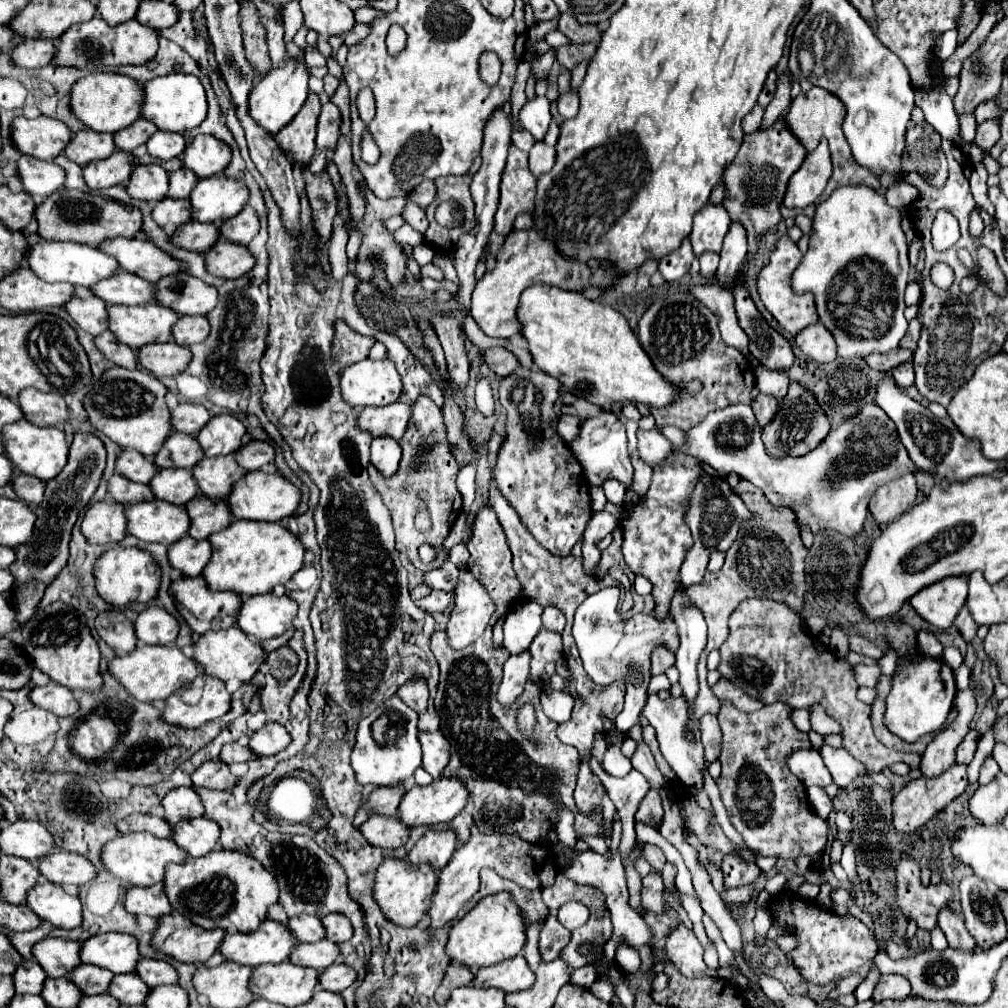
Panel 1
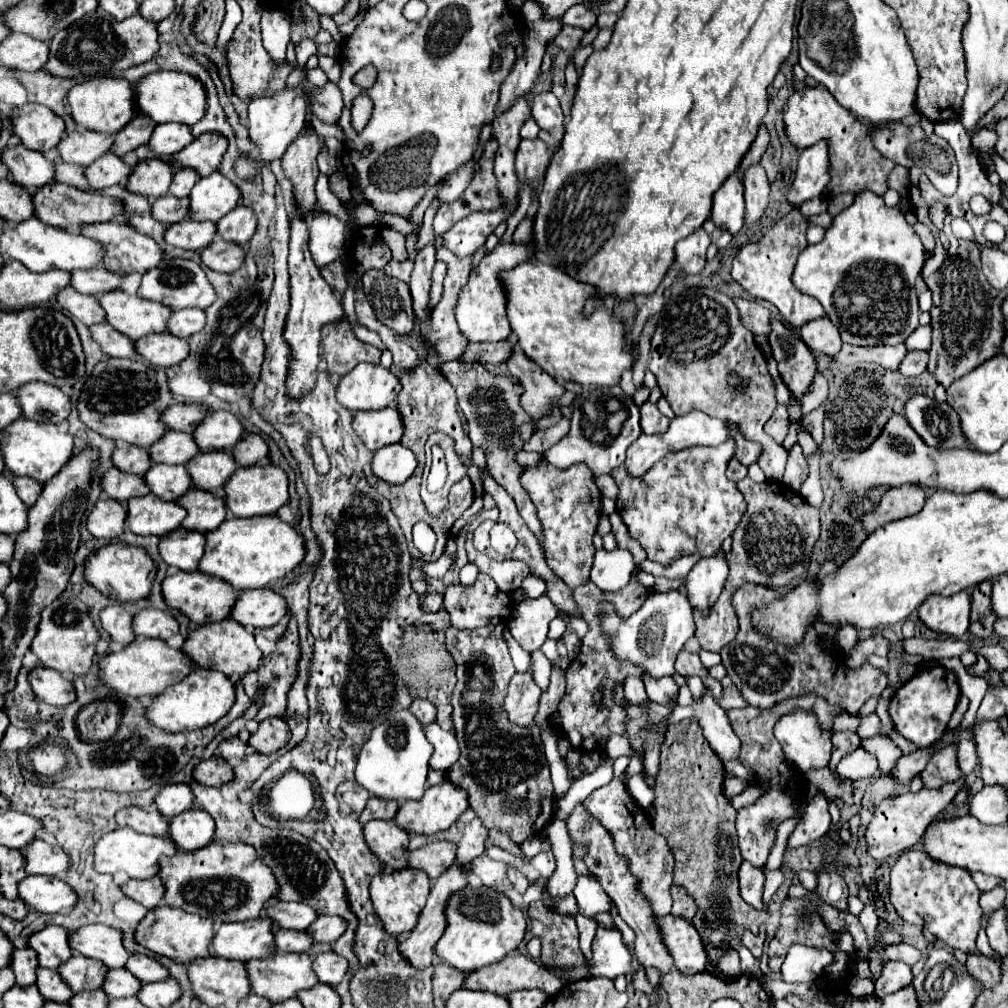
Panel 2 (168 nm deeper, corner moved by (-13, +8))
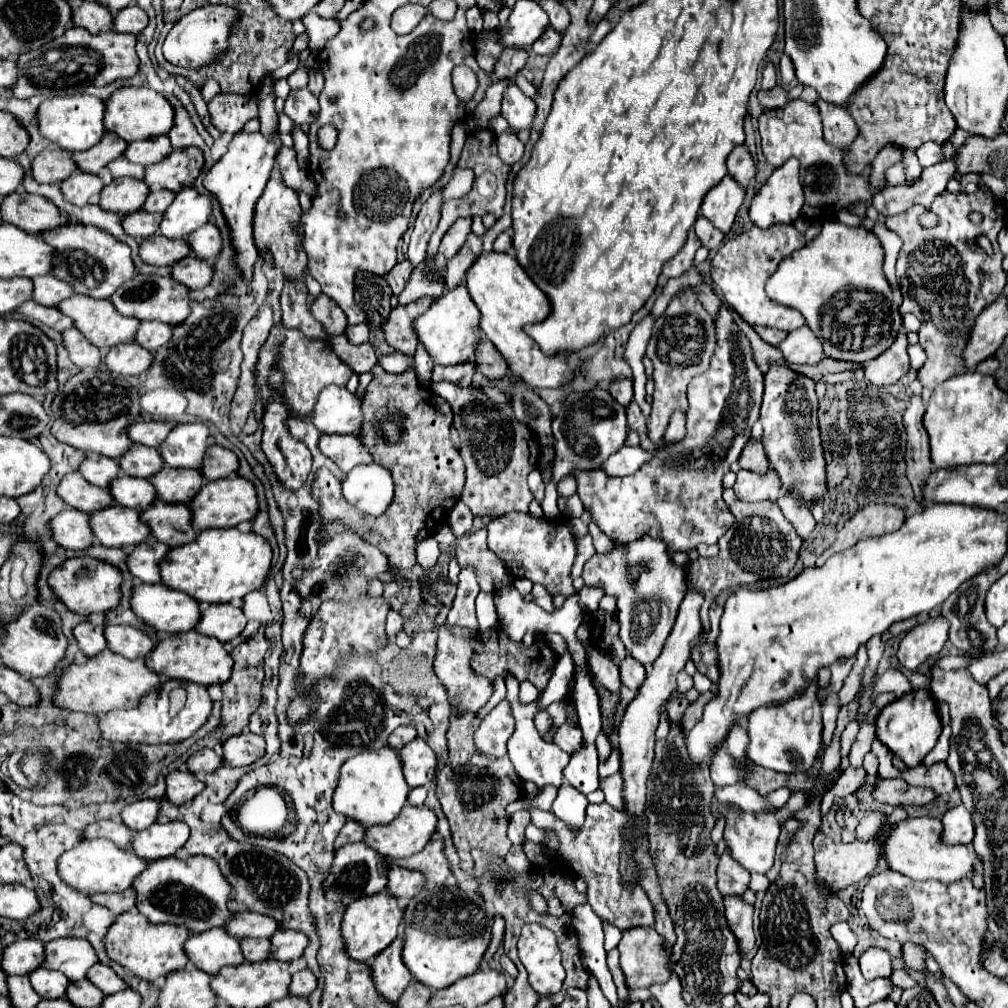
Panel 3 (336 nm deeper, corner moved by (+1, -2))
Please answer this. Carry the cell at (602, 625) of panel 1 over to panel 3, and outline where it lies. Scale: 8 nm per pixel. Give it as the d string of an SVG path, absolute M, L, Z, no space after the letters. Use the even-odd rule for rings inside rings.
M644 536L632 544L618 544L608 554L594 554L586 562L582 576L586 586L602 586L606 594L618 596L616 614L620 622L620 640L628 654L646 666L646 636L658 628L666 642L672 632L678 606L686 594L686 572L672 564L664 542ZM626 622L632 622L632 626L626 626Z

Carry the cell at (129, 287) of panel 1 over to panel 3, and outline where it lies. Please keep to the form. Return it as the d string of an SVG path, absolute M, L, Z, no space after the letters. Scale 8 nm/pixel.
M36 276L34 280L34 300L44 306L58 306L62 300L74 296L74 288L64 280L56 280L56 276Z

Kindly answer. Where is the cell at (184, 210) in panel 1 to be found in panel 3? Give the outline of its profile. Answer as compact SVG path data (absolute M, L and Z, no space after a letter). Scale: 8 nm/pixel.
M138 210L134 214L128 214L122 222L124 230L134 238L146 238L158 232L162 222L162 214L150 214L146 210Z

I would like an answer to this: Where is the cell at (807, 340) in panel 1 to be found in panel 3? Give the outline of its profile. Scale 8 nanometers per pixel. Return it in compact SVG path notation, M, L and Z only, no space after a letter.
M808 326L788 332L778 348L790 364L818 364L826 356L822 352L822 342L814 336L814 332L810 332Z

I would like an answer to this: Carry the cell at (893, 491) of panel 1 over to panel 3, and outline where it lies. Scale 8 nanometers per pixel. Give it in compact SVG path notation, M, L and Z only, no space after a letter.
M880 502L866 504L844 524L844 528L838 532L834 546L818 557L816 566L822 566L834 552L848 550L858 540L896 532L902 524L904 524L904 510L898 508L896 504L880 504Z

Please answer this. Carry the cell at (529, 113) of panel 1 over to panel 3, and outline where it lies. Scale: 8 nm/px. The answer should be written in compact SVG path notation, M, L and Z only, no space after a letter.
M512 84L504 90L500 114L508 120L508 124L516 132L518 130L530 130L534 116L536 116L536 102L532 98L528 98L516 84Z

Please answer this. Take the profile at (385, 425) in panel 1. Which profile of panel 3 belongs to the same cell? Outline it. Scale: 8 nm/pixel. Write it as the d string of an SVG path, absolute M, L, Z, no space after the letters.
M360 434L322 436L320 438L320 450L328 458L332 458L344 474L348 474L358 464L370 464L372 462L370 450L366 448L366 444L362 444Z

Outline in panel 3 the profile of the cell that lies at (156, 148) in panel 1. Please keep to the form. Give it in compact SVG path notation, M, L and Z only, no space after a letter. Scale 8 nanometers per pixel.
M154 136L150 140L140 140L140 142L130 142L124 156L134 162L134 164L142 164L142 166L150 166L156 164L158 160L166 158L172 152L170 146L170 138L164 136Z

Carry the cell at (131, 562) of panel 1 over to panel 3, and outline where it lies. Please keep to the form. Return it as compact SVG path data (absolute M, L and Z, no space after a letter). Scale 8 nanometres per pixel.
M70 558L66 560L60 568L52 570L48 584L52 586L52 590L56 592L56 596L66 604L68 610L76 612L76 614L94 614L94 612L108 612L114 610L120 604L122 592L122 572L118 570L118 566L96 560L96 558Z

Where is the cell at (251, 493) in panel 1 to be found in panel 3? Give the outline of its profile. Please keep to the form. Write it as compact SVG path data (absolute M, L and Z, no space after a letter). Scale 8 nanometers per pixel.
M228 476L214 482L206 482L190 502L190 510L192 510L192 526L196 532L208 530L208 528L234 528L240 522L256 518L258 494L250 480L242 476Z

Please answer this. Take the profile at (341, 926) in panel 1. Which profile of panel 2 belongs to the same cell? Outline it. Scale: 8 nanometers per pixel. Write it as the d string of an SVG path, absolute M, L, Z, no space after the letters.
M318 916L318 920L312 922L312 926L308 926L304 932L310 934L314 942L332 944L336 942L336 938L340 938L340 934L344 934L344 928L346 922L336 916Z

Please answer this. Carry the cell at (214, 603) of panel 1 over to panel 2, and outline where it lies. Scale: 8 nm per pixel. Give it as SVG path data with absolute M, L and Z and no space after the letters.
M176 572L172 576L166 576L166 580L162 582L162 594L164 594L168 608L178 610L190 622L200 624L200 626L228 618L228 606L236 602L236 592L232 586L228 586L228 582L220 582L218 578L212 578L200 572L192 572L192 574Z

